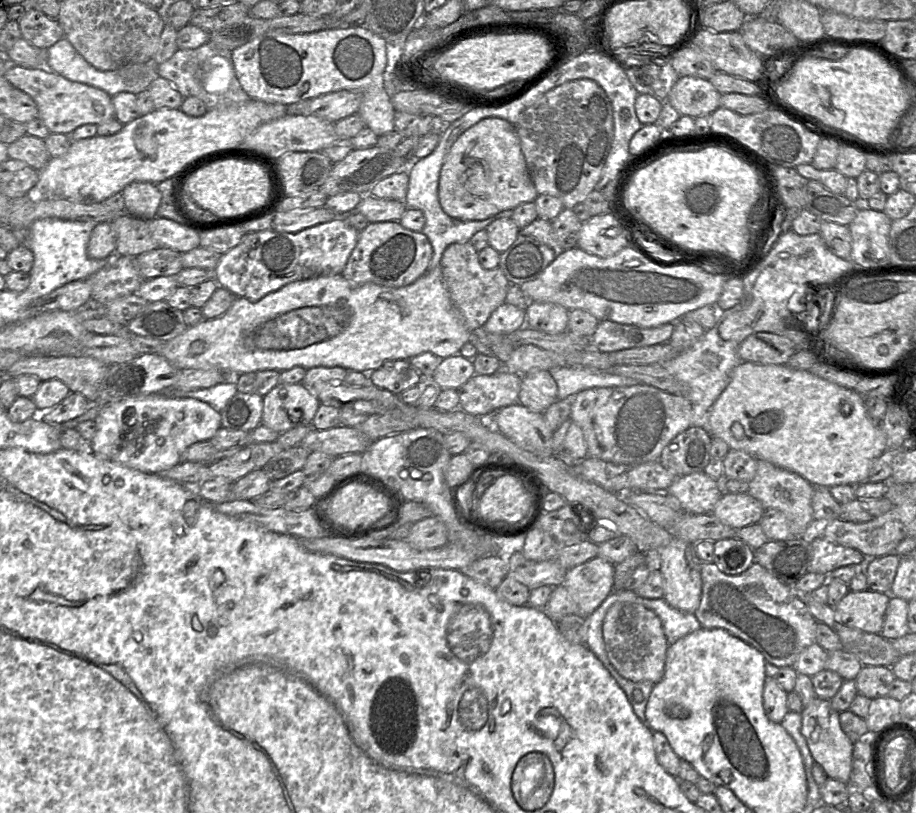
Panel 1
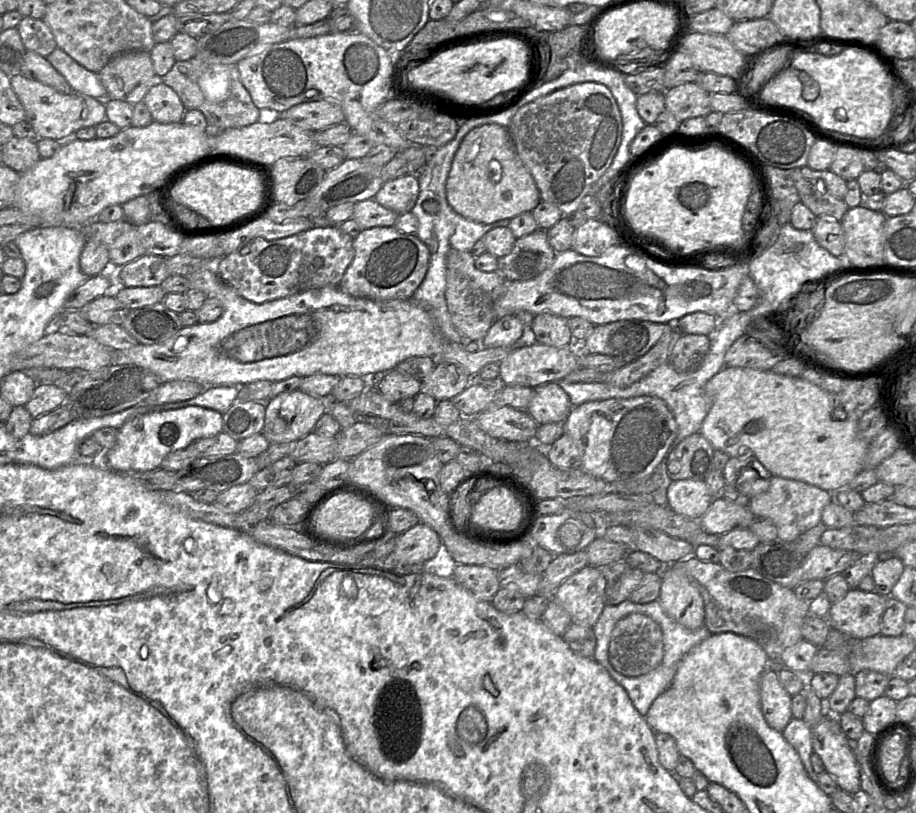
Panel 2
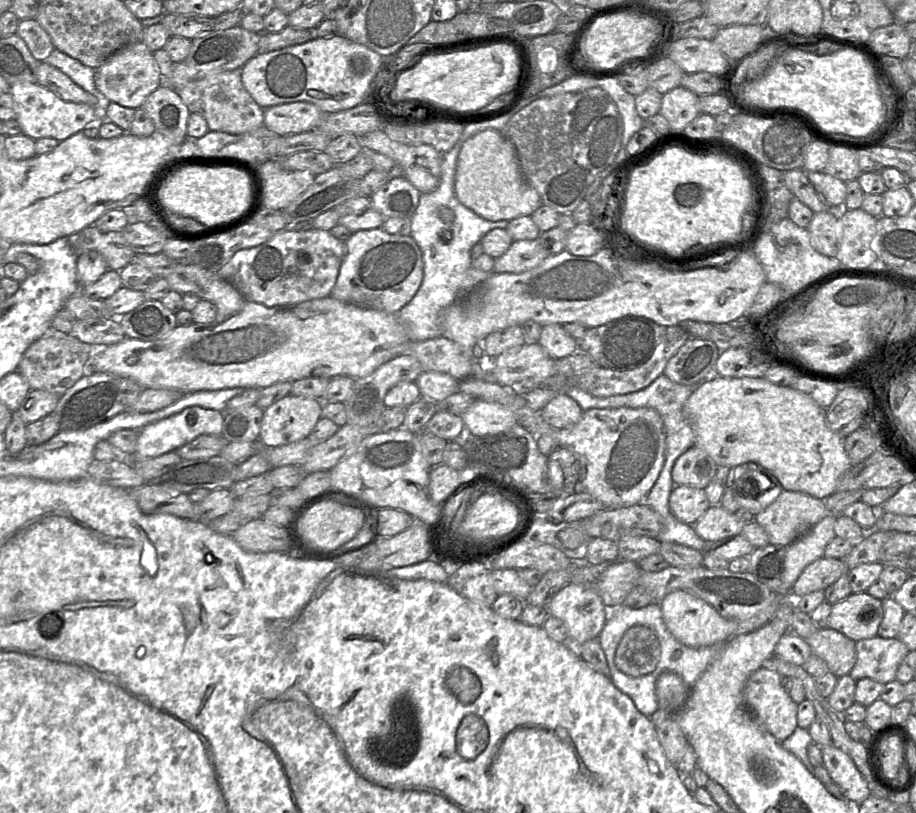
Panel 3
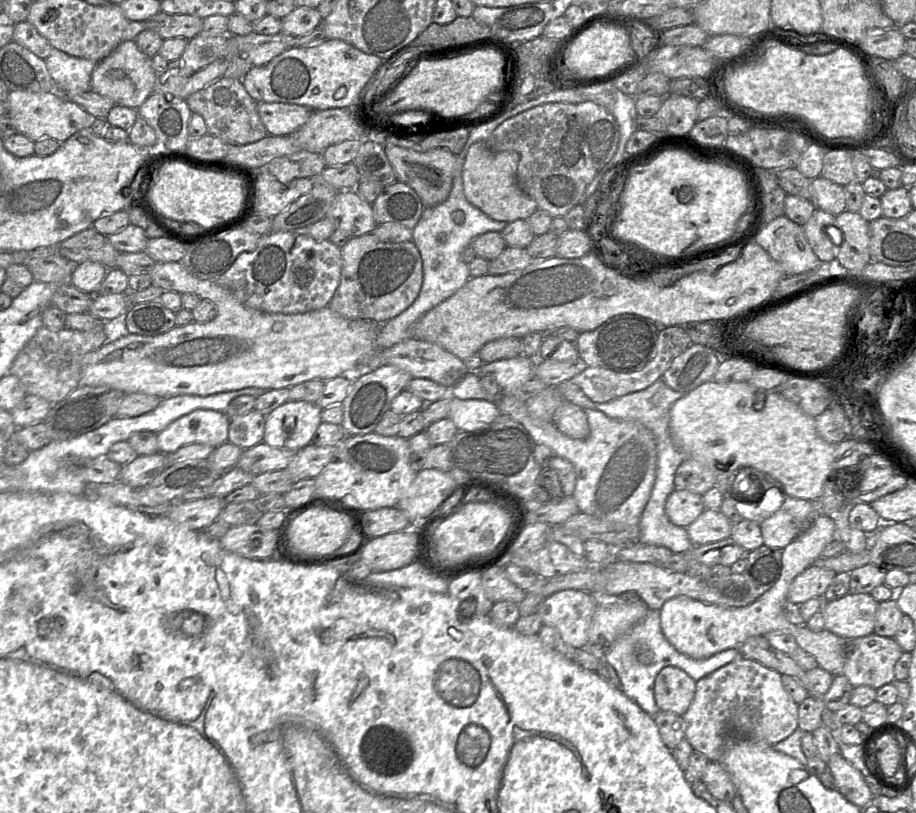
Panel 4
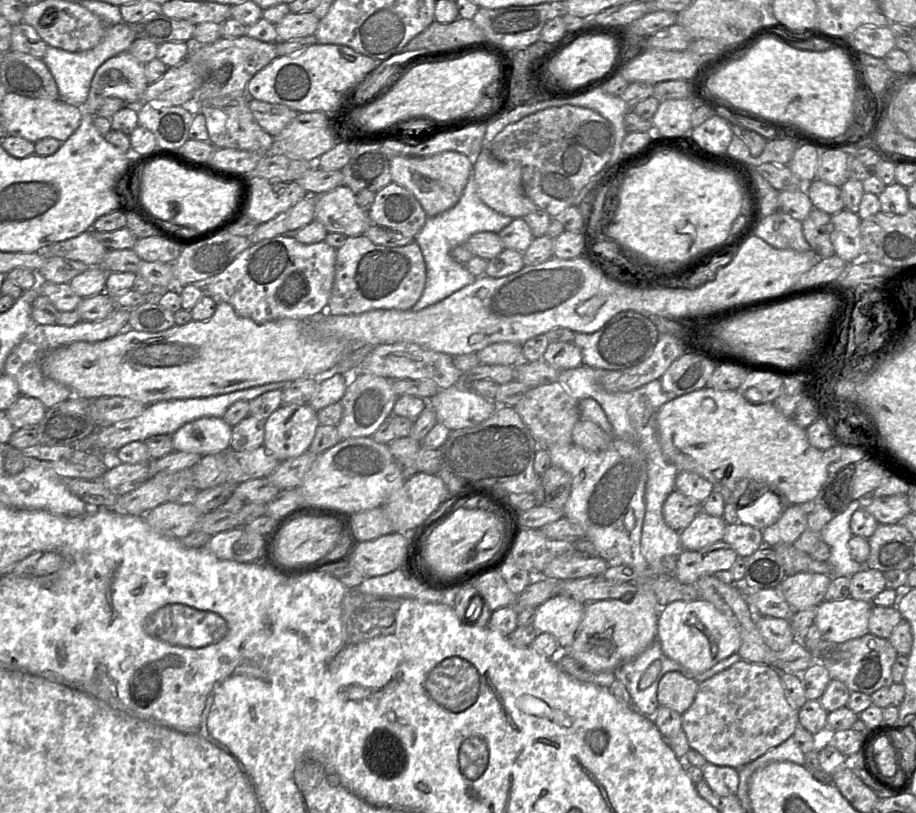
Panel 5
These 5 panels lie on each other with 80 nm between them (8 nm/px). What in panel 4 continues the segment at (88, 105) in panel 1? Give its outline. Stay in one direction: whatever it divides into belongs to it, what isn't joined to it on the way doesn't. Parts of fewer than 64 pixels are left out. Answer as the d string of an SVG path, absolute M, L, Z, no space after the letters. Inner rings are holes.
M56 91L9 92L7 116L13 122L17 132L33 142L49 138L63 143L76 132L90 126L92 120L92 117L81 106Z

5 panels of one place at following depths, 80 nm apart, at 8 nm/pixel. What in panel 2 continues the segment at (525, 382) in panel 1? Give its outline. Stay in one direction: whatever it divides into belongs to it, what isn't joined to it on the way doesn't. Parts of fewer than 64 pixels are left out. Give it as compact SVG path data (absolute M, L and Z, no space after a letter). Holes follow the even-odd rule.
M550 382L534 388L527 412L538 425L565 422L573 408L559 383Z

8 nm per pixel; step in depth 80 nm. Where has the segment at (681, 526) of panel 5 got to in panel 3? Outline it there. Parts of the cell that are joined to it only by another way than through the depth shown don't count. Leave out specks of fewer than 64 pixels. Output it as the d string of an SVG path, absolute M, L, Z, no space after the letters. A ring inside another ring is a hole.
M675 485L669 496L671 514L684 524L694 525L709 507L704 489Z

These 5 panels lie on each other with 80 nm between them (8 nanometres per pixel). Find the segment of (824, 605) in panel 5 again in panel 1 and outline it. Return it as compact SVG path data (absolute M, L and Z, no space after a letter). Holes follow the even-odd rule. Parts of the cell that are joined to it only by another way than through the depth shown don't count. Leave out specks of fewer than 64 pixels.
M849 591L834 607L838 620L868 633L881 633L890 593Z

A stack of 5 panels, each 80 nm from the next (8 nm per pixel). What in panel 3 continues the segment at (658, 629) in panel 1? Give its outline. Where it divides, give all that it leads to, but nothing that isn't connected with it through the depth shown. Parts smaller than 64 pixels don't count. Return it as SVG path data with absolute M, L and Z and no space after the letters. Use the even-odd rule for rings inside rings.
M635 625L623 634L614 661L624 674L639 677L655 669L660 654L660 644L655 632L647 626Z

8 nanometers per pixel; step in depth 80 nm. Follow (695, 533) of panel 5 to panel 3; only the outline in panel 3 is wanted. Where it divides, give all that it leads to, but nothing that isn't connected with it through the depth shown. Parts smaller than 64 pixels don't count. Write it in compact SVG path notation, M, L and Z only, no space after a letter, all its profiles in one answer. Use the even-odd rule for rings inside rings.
M716 504L711 505L693 527L703 540L718 541L739 535L746 522L748 521L744 521L720 504Z

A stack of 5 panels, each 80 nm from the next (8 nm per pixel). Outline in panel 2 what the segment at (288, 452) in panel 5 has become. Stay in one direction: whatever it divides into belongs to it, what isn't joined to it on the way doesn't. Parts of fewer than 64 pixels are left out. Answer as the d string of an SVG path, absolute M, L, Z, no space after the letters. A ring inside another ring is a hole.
M301 389L269 398L264 403L265 417L261 433L270 444L297 442L314 429L317 421L327 411L328 401Z

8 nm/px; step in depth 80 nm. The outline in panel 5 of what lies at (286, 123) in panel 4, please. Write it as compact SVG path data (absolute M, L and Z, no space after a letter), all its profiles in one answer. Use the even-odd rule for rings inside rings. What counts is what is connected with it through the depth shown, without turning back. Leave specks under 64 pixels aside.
M251 98L248 107L261 128L272 137L276 137L298 115L298 112L285 105Z

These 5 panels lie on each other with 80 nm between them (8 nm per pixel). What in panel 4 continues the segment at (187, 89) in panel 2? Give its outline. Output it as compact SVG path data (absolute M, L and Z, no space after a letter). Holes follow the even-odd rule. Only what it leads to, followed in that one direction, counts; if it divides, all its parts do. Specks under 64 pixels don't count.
M221 77L185 99L192 113L199 114L205 121L208 134L220 138L230 146L257 142L268 135L257 111L257 103L245 90L242 79Z

